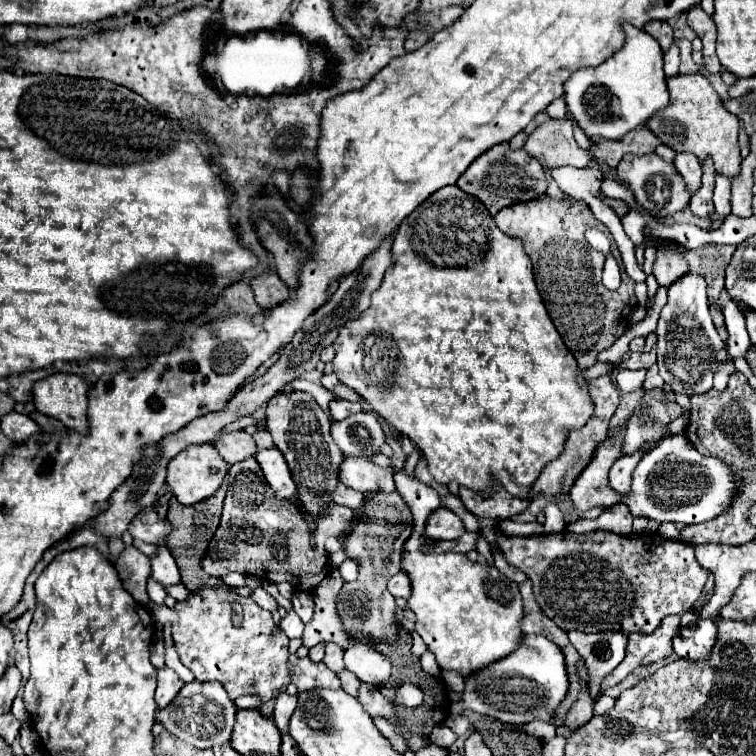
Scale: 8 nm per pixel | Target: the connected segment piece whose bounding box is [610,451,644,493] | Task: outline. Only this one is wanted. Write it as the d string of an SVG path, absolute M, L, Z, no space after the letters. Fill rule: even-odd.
M634 451L632 455L624 455L620 457L612 469L610 469L610 483L612 489L616 489L618 493L628 493L630 485L632 485L632 471L636 469L636 465L642 461L644 453L642 451Z

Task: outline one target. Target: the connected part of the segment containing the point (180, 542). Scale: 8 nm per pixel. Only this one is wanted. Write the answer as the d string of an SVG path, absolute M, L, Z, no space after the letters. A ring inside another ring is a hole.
M222 483L222 487L218 489L218 495L212 495L210 499L206 499L206 503L196 503L194 507L180 505L174 497L170 499L168 521L172 525L172 533L170 533L170 539L166 541L166 547L170 549L172 557L176 559L178 569L182 573L182 583L184 583L184 587L188 591L194 591L194 561L200 561L200 557L206 555L210 539L216 533L216 527L218 527L218 521L220 521L220 513L222 513L224 495L226 495L226 483Z

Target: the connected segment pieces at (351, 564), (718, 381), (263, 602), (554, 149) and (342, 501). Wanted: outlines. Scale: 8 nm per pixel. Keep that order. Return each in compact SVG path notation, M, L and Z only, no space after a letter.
M346 559L342 565L340 565L340 575L344 581L354 581L358 577L358 565L356 561L352 559Z
M732 363L722 365L722 367L716 371L716 375L714 375L714 389L722 391L722 389L726 387L726 383L728 383L728 375L730 375L732 371L734 371L734 365L732 365Z
M256 587L254 589L254 593L252 593L252 597L254 597L254 601L260 605L260 607L264 607L266 611L278 611L278 601L268 593L268 591L264 591L262 587Z
M550 119L538 125L526 145L524 151L538 159L544 171L552 171L562 165L586 167L588 153L580 149L572 135L572 121L570 119Z
M338 483L336 491L332 495L332 501L338 503L338 505L346 505L346 507L358 511L364 505L364 495L354 491L354 489L350 489L350 487L346 487L346 485L342 485L342 483Z

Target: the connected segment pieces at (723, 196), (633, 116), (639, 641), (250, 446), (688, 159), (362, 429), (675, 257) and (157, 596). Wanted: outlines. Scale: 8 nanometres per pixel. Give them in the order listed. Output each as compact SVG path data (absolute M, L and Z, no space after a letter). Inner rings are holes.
M718 175L716 177L716 187L714 187L714 207L716 207L716 213L726 217L732 213L732 207L730 207L730 179Z
M626 23L626 43L624 47L606 59L598 67L586 67L572 75L570 81L564 83L564 101L568 107L568 113L574 117L574 121L580 125L580 129L588 137L602 137L610 141L622 139L626 133L630 133L636 127L646 125L646 121L656 113L668 107L668 87L666 87L666 75L662 69L662 49L660 43L646 33L644 29L630 27ZM588 87L604 87L610 91L610 119L594 119L588 113L588 105L584 103L584 95Z
M668 615L662 621L662 627L650 635L630 635L628 647L626 647L626 657L622 663L612 671L612 675L606 677L606 683L602 683L600 693L606 687L612 687L620 683L628 673L632 673L640 665L650 665L660 659L666 659L672 655L672 639L680 631L680 615Z
M246 431L220 435L214 441L214 447L220 451L224 461L230 463L230 465L234 465L234 463L238 463L238 461L242 461L246 457L256 455L256 443L254 443L252 435L248 435Z
M678 153L676 159L674 159L674 167L684 177L686 189L694 197L698 187L702 185L702 167L700 167L698 159L694 155L690 155L690 153Z
M360 411L344 421L332 421L332 439L344 457L372 461L386 443L386 433L372 411Z
M674 245L658 247L658 257L654 263L654 277L660 285L670 287L690 271L688 263L682 259L682 253Z
M150 579L148 583L148 595L150 595L150 601L156 603L156 605L164 605L164 599L166 599L166 591L160 583L154 583L154 579Z

